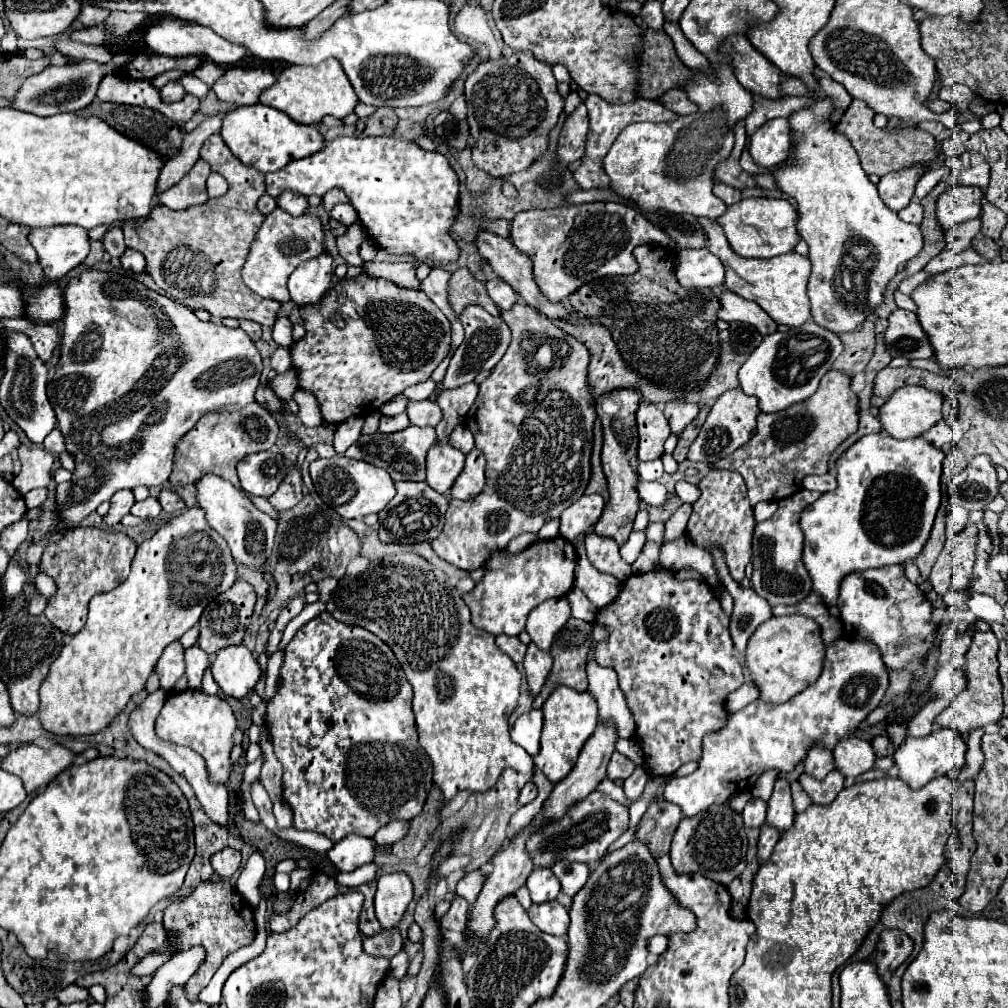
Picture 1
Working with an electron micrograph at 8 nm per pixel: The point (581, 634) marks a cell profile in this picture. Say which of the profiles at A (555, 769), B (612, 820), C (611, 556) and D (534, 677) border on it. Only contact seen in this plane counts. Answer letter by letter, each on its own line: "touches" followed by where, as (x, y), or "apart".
A: touches (562, 685)
B: apart
C: apart
D: touches (548, 673)

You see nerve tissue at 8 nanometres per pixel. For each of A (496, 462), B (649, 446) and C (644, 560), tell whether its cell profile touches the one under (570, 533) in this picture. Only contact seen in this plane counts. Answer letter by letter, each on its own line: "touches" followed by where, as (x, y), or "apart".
A: touches (569, 505)
B: apart
C: apart

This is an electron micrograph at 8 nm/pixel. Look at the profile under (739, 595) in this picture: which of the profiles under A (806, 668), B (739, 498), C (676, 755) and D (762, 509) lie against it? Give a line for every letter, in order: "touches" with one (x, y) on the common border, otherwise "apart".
A: touches (753, 633)
B: touches (724, 560)
C: touches (729, 633)
D: apart

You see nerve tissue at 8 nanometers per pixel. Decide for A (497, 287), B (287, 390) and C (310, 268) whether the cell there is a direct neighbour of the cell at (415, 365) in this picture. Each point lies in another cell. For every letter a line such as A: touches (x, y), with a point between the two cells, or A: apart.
A: apart
B: touches (297, 375)
C: touches (320, 301)

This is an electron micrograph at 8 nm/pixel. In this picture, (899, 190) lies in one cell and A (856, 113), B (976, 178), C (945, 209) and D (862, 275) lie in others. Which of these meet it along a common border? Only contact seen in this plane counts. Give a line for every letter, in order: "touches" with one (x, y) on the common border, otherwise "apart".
A: touches (903, 167)
B: apart
C: apart
D: touches (883, 201)

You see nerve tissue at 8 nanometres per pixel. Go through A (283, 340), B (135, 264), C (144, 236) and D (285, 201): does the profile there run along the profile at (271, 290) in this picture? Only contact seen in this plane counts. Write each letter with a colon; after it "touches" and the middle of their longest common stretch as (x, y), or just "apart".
A: apart
B: apart
C: touches (243, 266)
D: touches (289, 212)

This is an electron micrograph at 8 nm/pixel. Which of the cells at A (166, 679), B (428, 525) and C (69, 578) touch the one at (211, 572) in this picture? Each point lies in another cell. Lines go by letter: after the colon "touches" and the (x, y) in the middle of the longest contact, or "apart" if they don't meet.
A: touches (162, 652)
B: apart
C: touches (105, 592)

